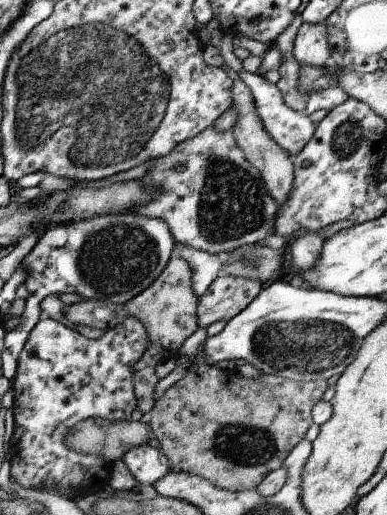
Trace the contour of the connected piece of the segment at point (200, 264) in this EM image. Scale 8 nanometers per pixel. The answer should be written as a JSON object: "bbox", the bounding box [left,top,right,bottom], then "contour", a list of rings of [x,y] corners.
{"bbox":[174,245,221,297],"contour":[[[174,245],[174,247],[179,257],[191,269],[191,289],[195,297],[201,297],[211,281],[219,276],[221,258],[218,255],[207,254],[205,251],[197,251],[187,245]]]}

